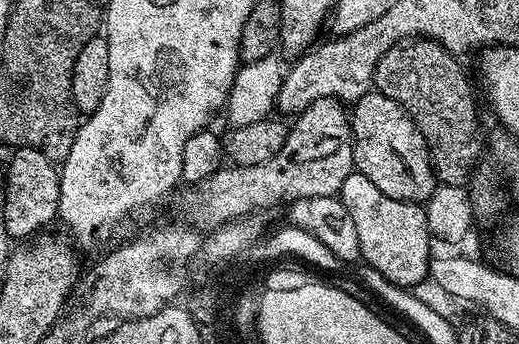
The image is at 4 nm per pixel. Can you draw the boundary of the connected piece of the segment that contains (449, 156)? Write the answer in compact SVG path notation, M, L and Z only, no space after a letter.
M404 41L400 45L393 45L380 59L380 63L374 69L373 88L388 95L388 99L396 99L396 103L400 103L404 111L408 111L420 135L424 135L426 148L430 151L430 161L434 165L435 178L444 185L465 186L484 152L484 133L478 130L478 105L474 102L474 89L458 61L461 60L436 41Z

